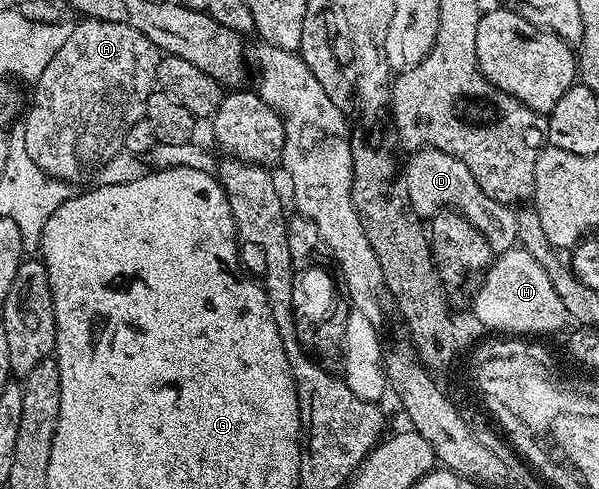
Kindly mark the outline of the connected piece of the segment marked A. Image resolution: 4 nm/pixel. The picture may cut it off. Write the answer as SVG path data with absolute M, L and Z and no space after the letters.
M90 18L79 23L83 24L76 23L72 27L69 38L65 38L65 46L53 54L53 62L49 62L41 78L34 81L35 93L32 96L30 93L21 132L29 158L33 158L45 174L66 180L72 186L86 176L87 179L94 177L109 158L123 151L123 139L129 126L144 119L147 100L156 91L155 71L161 59L159 49L133 26Z

